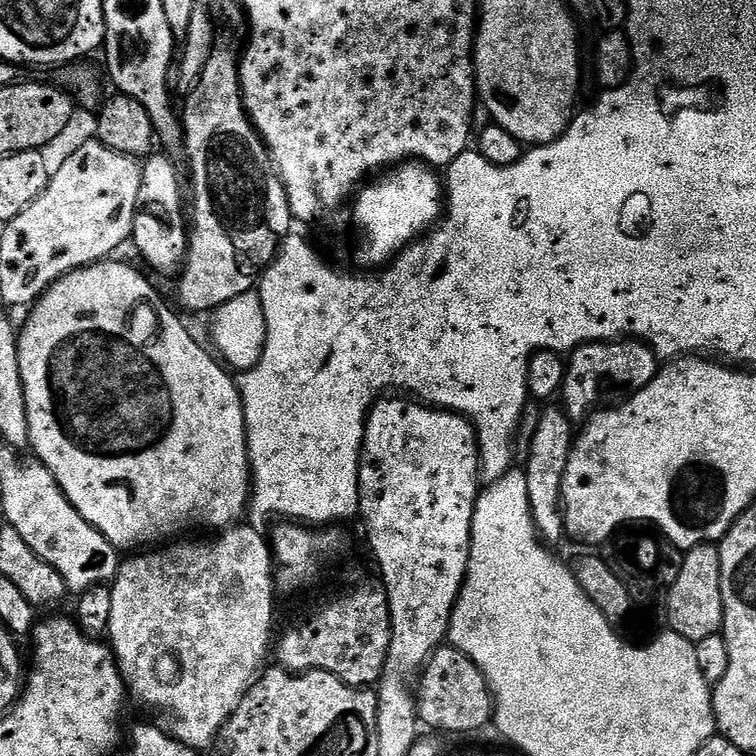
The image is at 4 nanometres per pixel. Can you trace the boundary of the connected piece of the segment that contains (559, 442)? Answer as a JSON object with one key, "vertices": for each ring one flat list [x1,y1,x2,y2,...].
{"vertices":[[563,407,545,408,548,409,541,414,540,421,532,432,532,441,528,444,528,465,523,465,522,470,526,474,526,494,530,498,530,510,536,523,536,530,541,540,556,546,556,543,566,536,562,493,566,466,570,462,574,443,574,422,564,412]]}

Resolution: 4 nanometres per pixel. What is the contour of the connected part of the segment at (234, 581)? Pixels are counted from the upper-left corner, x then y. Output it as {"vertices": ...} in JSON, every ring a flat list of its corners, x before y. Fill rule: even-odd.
{"vertices":[[241,522,227,530,221,531,220,536,217,540,188,540,192,538,184,538,179,542,169,543,167,546,157,547,155,550,144,550,139,554,132,554,132,556,121,563,119,570,116,572,115,580,111,581,110,587,112,590,112,601,110,602,110,622,108,623,108,630,106,633,107,643,110,645,112,654,116,658,116,664,120,668,120,676,124,679,124,686,129,694,129,697,132,697,140,704,152,708,156,712,160,712,161,716,165,718,165,725,169,730,169,733,175,737,176,740,182,741,184,745,188,748,193,748,197,752,207,751,212,744,215,743,216,737,220,733,220,729,223,728,225,722,232,716,234,710,241,704,242,698,248,692,248,689,256,683,258,677,260,676,262,669,265,667,266,662,264,659,269,659,270,656,270,641,273,639,272,636,272,592,274,593,274,557,272,550,269,544,269,541,266,539,265,533,259,528,252,527,251,523]]}

